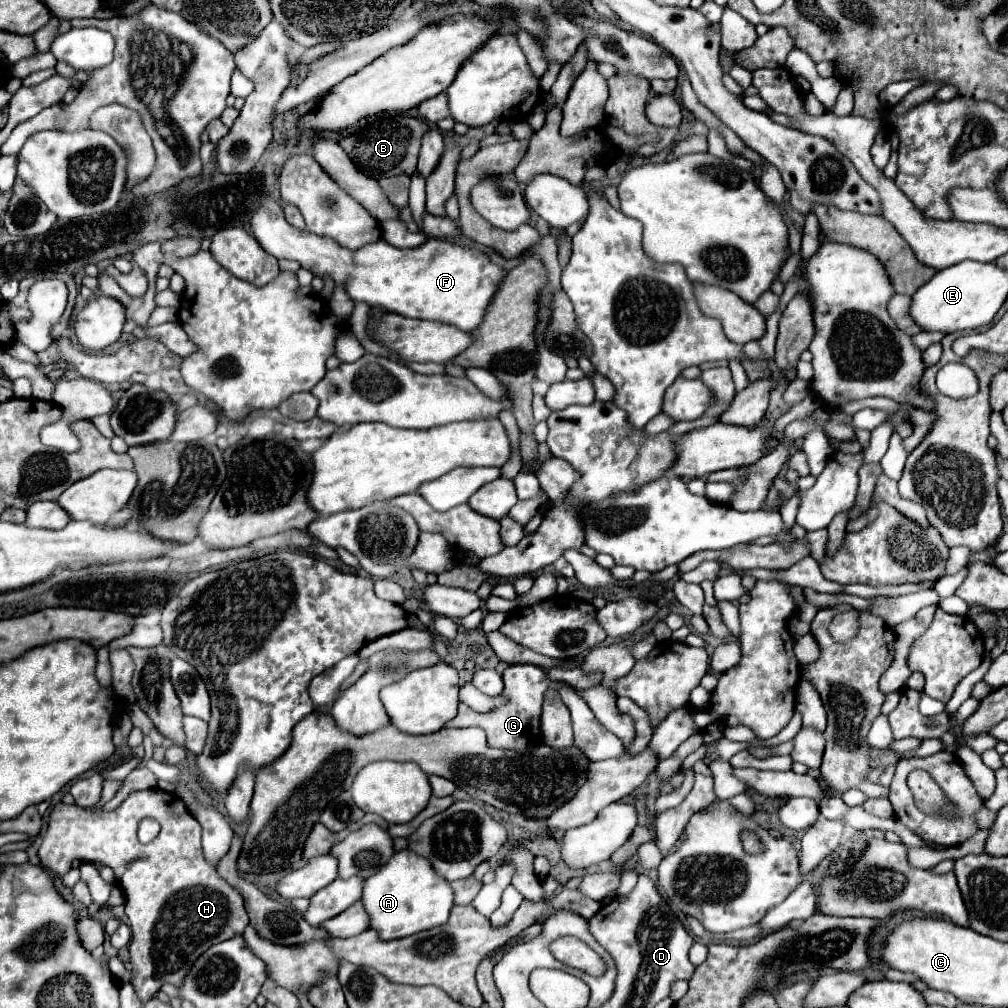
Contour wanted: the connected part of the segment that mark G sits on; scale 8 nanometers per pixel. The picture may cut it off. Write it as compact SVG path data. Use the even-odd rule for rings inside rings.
M509 666L503 672L503 682L505 682L505 690L503 690L503 698L507 700L505 704L489 710L489 712L475 712L471 710L467 704L459 702L459 712L453 720L449 720L445 726L447 728L469 728L469 726L477 726L483 728L487 732L487 744L491 744L493 748L507 748L513 752L529 752L541 736L541 704L543 704L543 694L549 688L559 690L563 684L561 682L553 682L547 678L547 672L541 670L539 666Z

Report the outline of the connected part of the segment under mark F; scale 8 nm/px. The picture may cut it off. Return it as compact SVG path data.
M265 200L257 208L257 212L251 218L251 228L253 228L253 236L257 238L257 242L269 254L273 254L275 258L295 260L305 270L313 272L319 278L329 276L335 284L345 288L345 292L351 296L353 302L365 302L371 308L381 308L385 312L401 314L405 318L421 318L421 320L435 320L435 322L451 324L463 332L471 332L473 328L477 328L481 324L483 312L485 312L487 304L491 302L499 282L505 276L505 272L499 266L495 266L481 250L467 248L463 244L449 244L445 240L427 240L423 246L411 248L411 250L399 250L399 248L387 244L385 240L377 240L377 242L367 244L359 250L349 250L349 248L335 244L335 240L331 240L331 238L315 236L307 230L295 230L285 220L283 210L275 200Z

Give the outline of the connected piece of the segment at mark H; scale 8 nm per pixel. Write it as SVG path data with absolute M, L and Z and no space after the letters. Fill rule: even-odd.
M105 782L101 800L93 810L59 802L51 812L49 828L39 848L39 860L59 878L73 868L73 860L81 864L101 862L113 870L125 892L125 914L131 928L131 960L125 968L131 972L137 998L147 1002L163 982L179 986L203 950L243 934L249 918L241 894L205 860L201 826L189 814L185 802L177 794L149 788L131 792L117 810L105 812L103 804L111 800L111 792L117 792L121 786L123 782ZM143 818L153 818L161 824L159 836L149 844L137 840L137 826Z

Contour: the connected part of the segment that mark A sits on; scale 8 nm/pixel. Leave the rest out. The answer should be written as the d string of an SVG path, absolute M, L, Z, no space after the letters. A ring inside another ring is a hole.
M401 850L395 852L379 872L365 880L363 906L369 916L369 928L383 940L395 940L445 924L453 908L453 890L447 880L435 874L425 858L411 850Z

